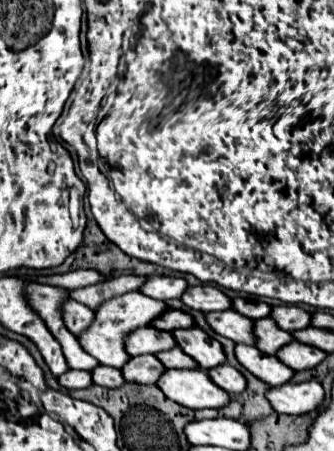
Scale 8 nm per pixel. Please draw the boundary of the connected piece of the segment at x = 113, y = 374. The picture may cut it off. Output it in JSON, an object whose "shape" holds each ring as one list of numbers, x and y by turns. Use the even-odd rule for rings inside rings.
{"shape":[[97,365,91,371,91,379,95,381,95,385,101,385,101,387,119,387,119,385,125,383,123,375,119,373,119,369,103,367,103,365]]}

